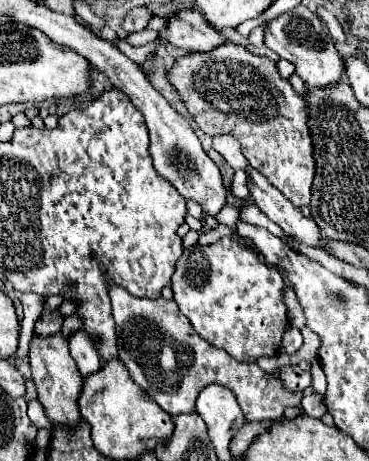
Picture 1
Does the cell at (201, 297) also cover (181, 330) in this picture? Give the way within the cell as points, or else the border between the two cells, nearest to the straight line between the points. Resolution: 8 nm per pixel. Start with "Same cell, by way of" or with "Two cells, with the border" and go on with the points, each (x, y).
Two cells, with the border (173, 299), (176, 301), (181, 315), (184, 315), (185, 319), (189, 320), (194, 330), (208, 344), (225, 350), (238, 362), (255, 363)

